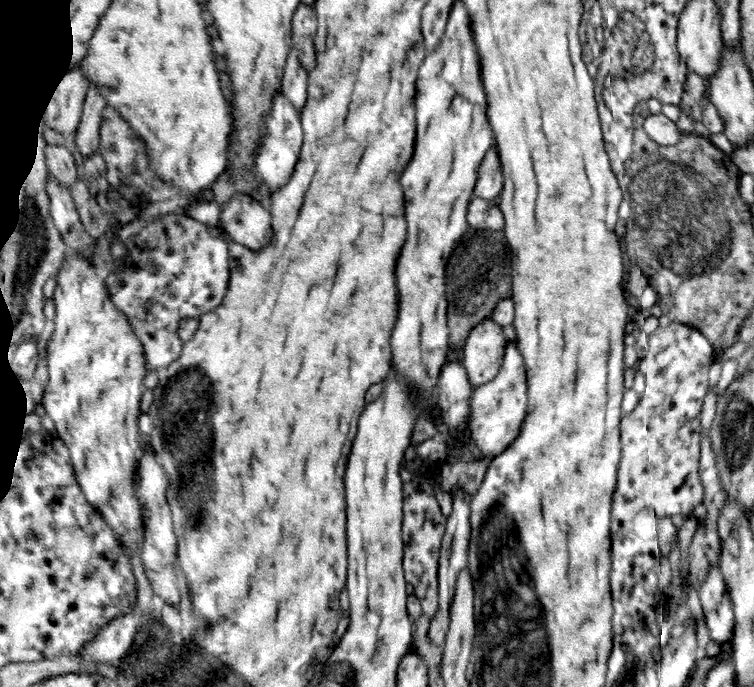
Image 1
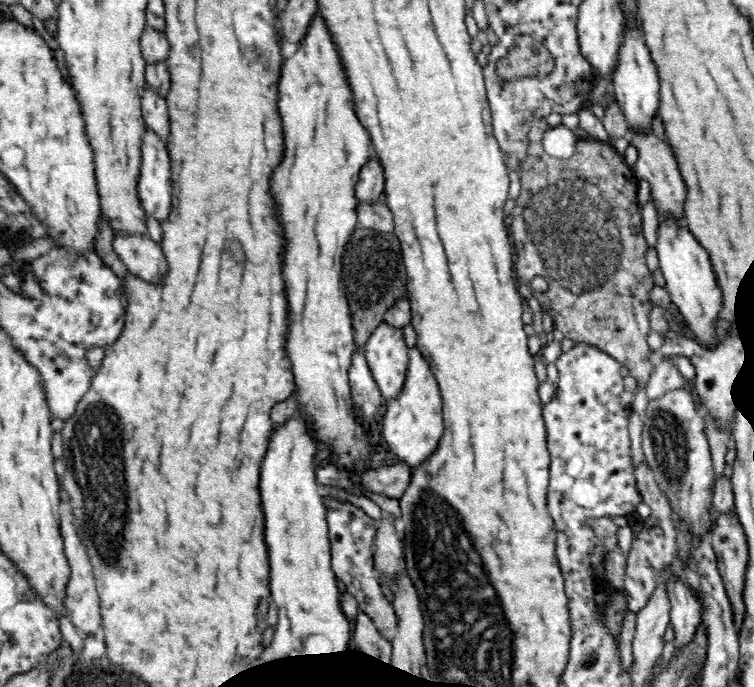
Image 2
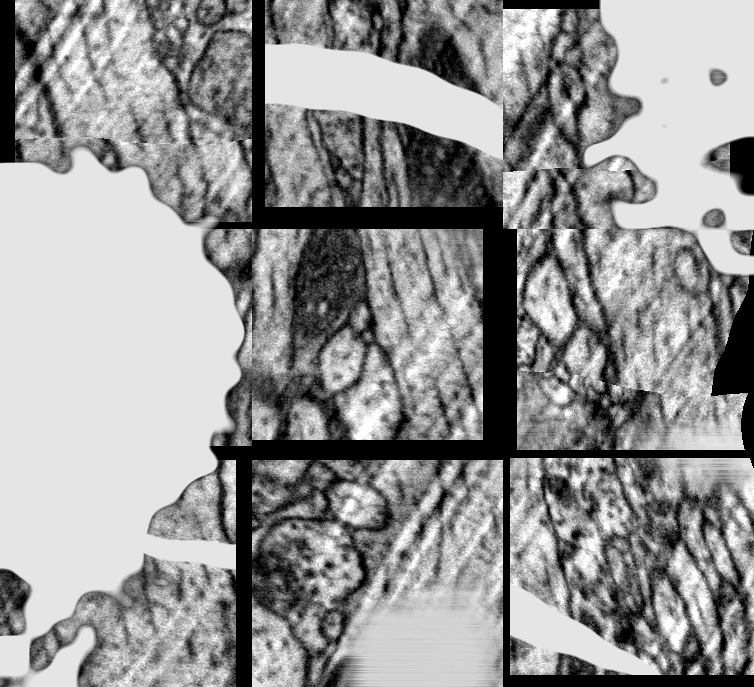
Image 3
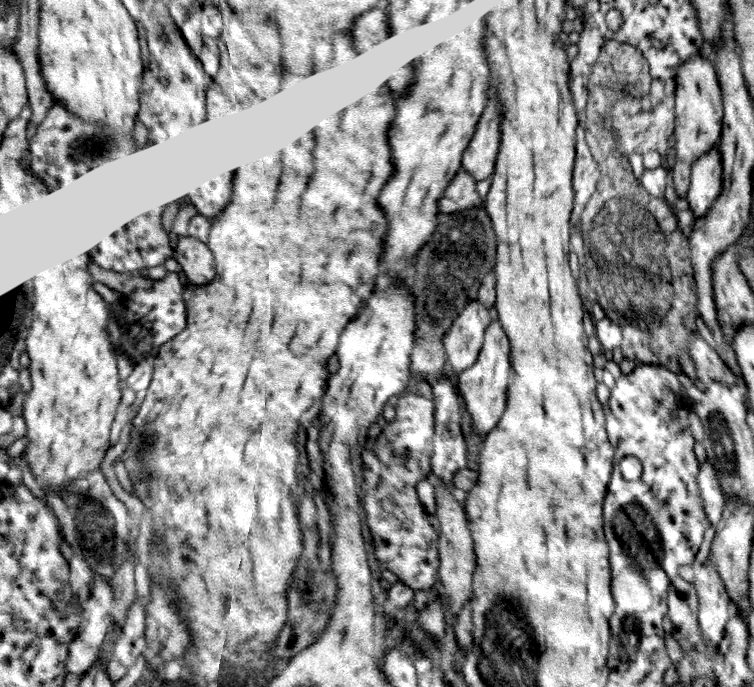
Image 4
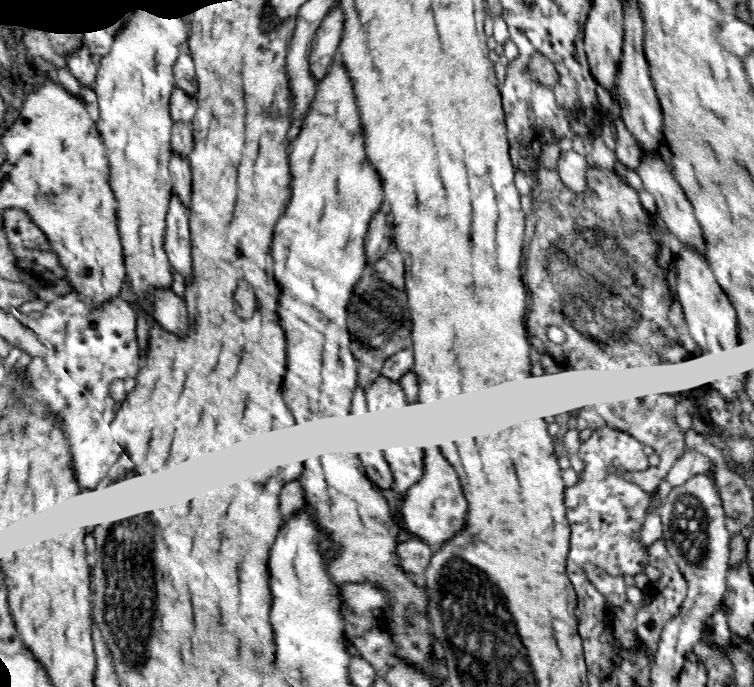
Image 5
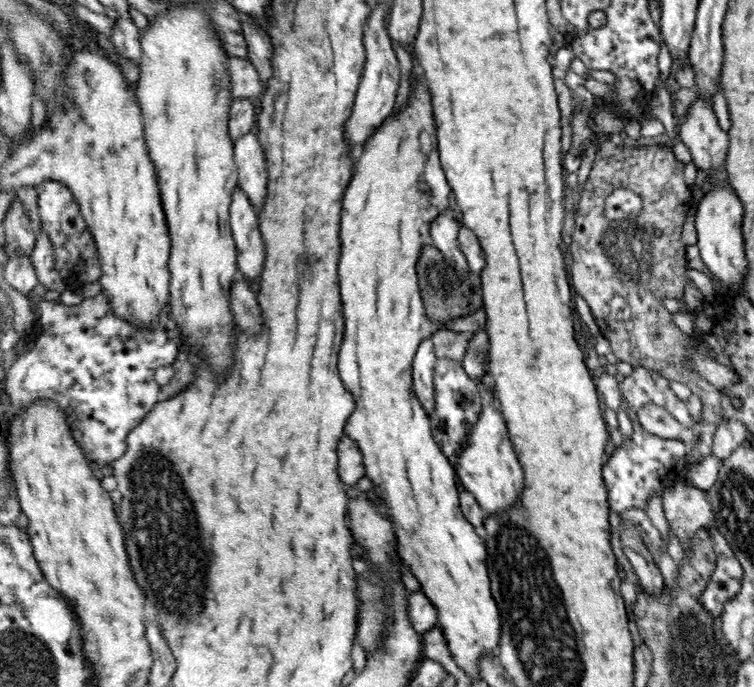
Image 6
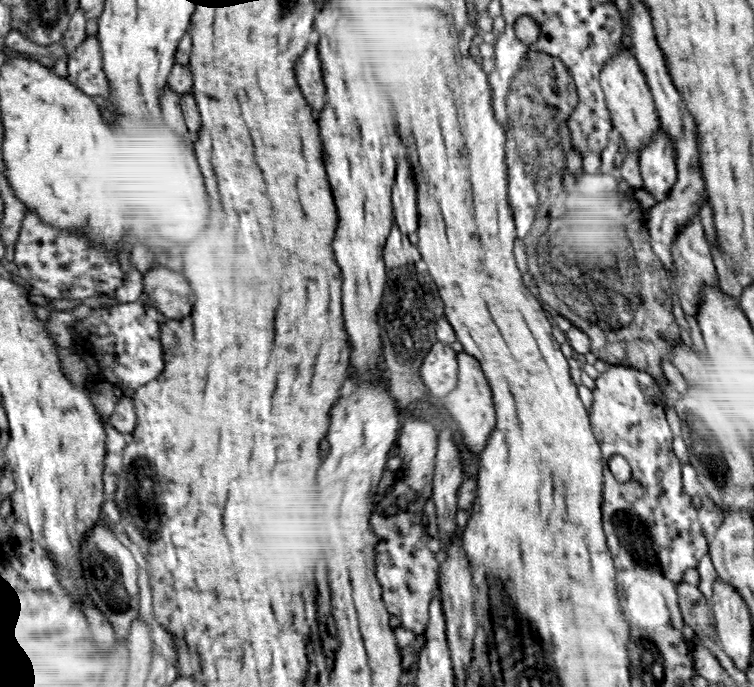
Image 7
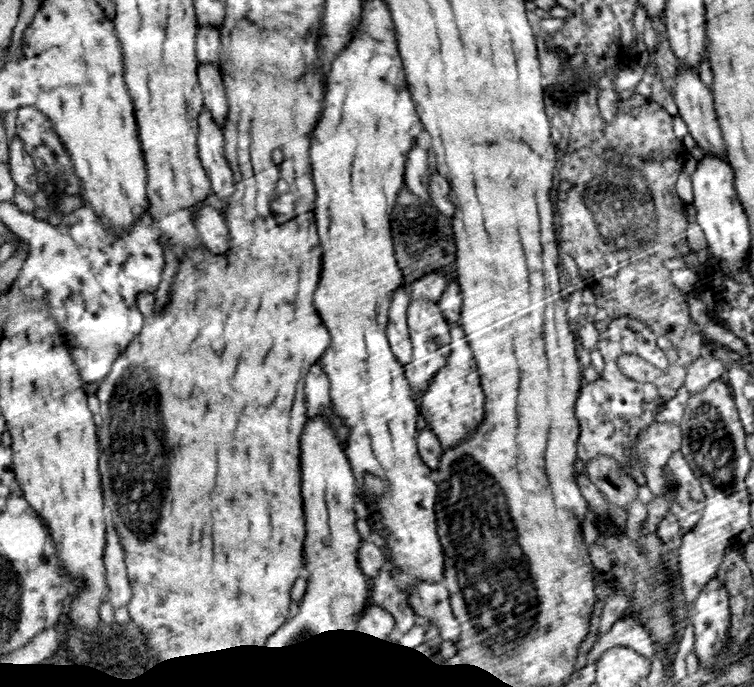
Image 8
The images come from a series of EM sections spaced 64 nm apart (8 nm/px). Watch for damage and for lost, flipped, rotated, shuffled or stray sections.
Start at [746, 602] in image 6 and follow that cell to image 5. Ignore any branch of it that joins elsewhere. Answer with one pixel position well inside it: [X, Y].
[695, 529]

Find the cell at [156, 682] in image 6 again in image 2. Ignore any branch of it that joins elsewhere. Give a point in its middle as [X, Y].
[83, 605]

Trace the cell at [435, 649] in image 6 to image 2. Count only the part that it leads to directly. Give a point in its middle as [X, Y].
[366, 638]

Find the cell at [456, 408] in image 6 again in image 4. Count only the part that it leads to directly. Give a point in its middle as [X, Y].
[464, 342]

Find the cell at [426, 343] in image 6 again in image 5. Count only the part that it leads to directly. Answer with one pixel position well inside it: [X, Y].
[374, 458]

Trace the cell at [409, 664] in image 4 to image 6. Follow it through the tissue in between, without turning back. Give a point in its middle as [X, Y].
[431, 676]

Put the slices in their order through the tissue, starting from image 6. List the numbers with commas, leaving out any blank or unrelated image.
6, 8, 5, 2, 1, 3, 7, 4

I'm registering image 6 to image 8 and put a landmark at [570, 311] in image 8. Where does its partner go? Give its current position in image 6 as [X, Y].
[588, 359]

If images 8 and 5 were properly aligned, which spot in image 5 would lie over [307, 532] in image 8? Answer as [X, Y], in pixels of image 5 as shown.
[281, 654]

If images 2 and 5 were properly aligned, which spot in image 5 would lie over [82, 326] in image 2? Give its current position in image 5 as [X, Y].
[103, 361]

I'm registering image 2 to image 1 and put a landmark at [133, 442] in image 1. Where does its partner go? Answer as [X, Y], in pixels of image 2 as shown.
[47, 483]

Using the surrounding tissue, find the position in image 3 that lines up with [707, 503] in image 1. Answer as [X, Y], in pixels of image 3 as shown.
[637, 523]

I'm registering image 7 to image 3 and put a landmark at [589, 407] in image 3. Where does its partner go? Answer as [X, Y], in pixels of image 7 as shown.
[620, 192]

